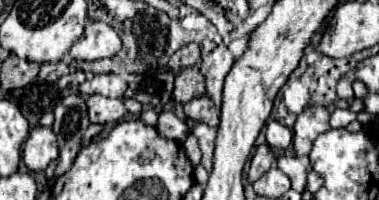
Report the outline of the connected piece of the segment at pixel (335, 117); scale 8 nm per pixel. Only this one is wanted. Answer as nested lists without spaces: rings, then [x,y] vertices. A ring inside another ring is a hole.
[[[335,110],[335,112],[331,114],[331,126],[333,126],[333,128],[341,128],[341,126],[353,122],[353,120],[355,120],[355,114],[349,112],[349,110]]]

